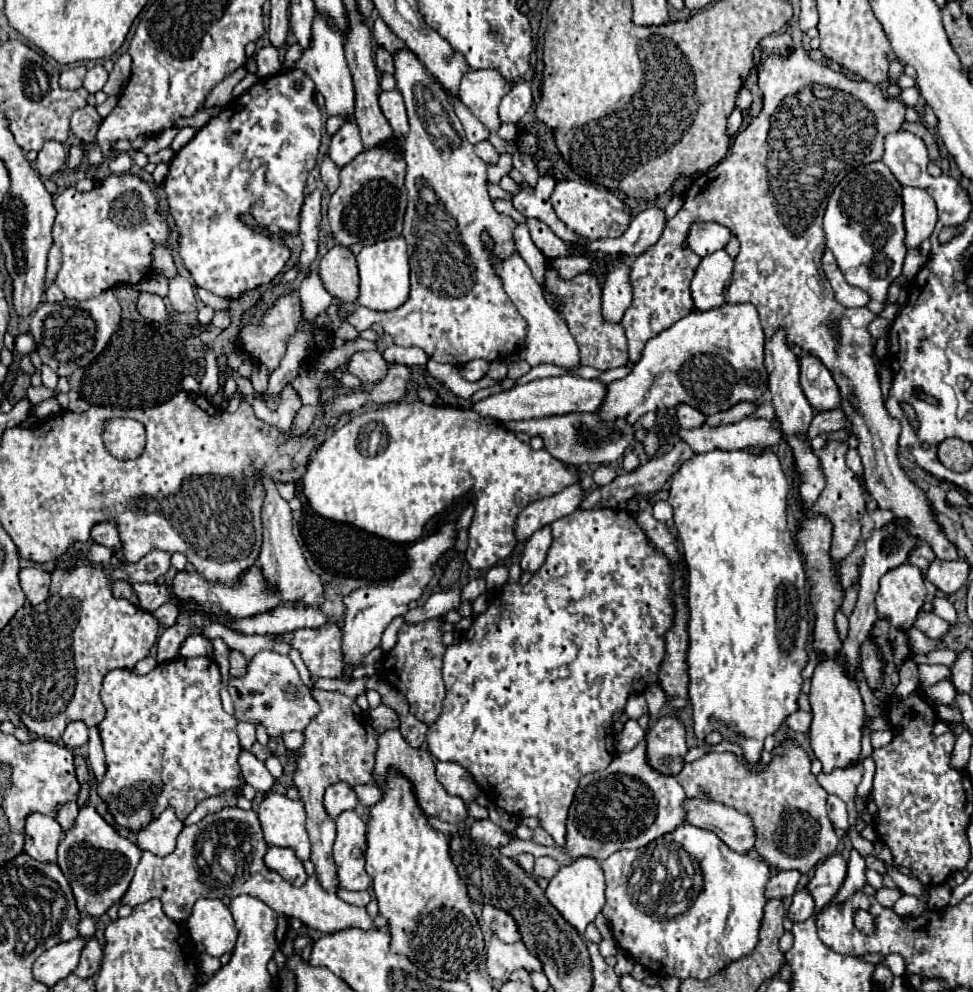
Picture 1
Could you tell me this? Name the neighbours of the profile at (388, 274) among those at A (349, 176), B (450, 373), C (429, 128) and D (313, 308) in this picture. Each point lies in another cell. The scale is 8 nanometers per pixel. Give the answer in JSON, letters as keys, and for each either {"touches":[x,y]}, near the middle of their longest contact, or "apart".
{"A":{"touches":[382,240]},"B":"apart","C":{"touches":[409,284]},"D":"apart"}

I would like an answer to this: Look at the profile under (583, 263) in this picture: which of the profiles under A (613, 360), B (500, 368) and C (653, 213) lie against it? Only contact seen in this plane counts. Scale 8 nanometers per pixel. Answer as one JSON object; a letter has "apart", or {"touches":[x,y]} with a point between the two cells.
{"A":{"touches":[561,276]},"B":"apart","C":{"touches":[590,254]}}

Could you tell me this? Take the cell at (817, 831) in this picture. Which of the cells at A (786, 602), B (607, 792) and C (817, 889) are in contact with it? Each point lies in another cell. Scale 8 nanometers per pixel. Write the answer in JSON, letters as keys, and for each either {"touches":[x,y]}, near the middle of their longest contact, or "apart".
{"A":{"touches":[748,763]},"B":{"touches":[680,786]},"C":{"touches":[826,858]}}

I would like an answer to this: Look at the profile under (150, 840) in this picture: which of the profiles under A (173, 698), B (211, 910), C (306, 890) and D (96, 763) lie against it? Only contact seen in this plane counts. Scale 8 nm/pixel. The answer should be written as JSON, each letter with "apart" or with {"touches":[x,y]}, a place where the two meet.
{"A":{"touches":[160,814]},"B":"apart","C":{"touches":[167,854]},"D":"apart"}

